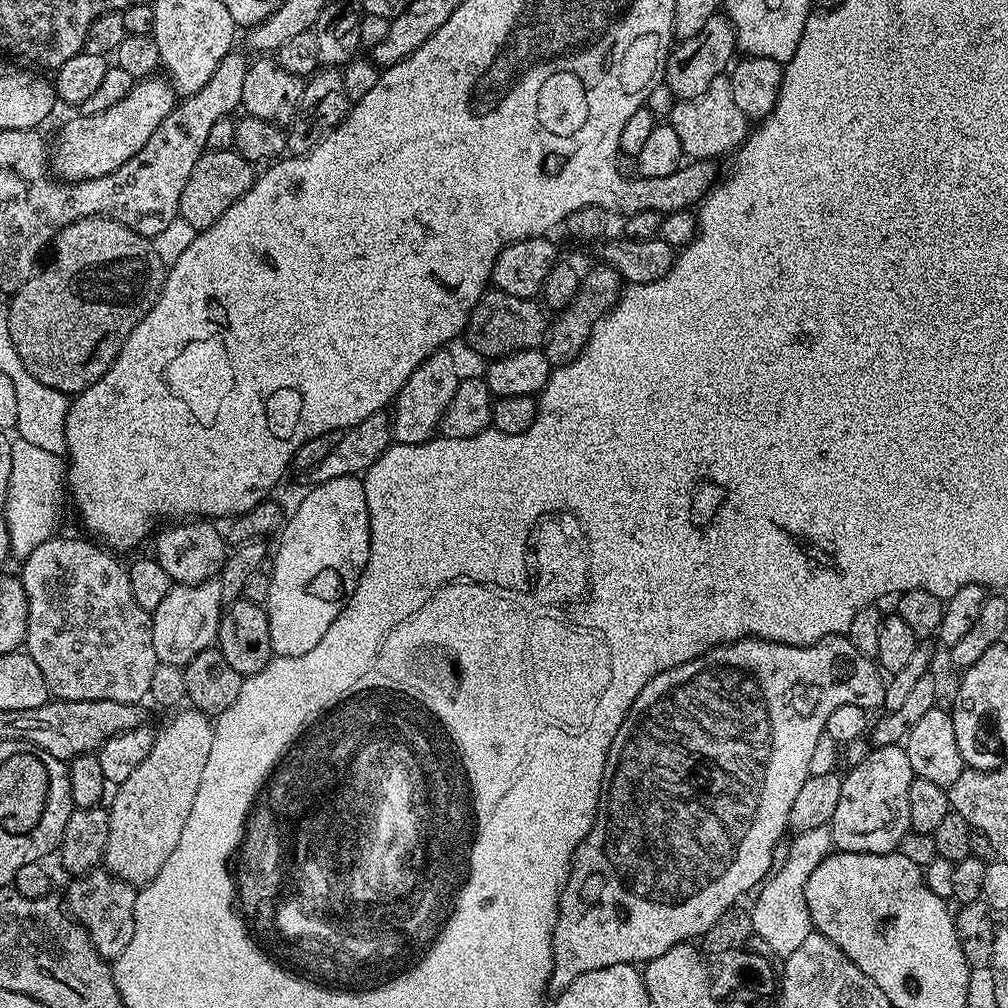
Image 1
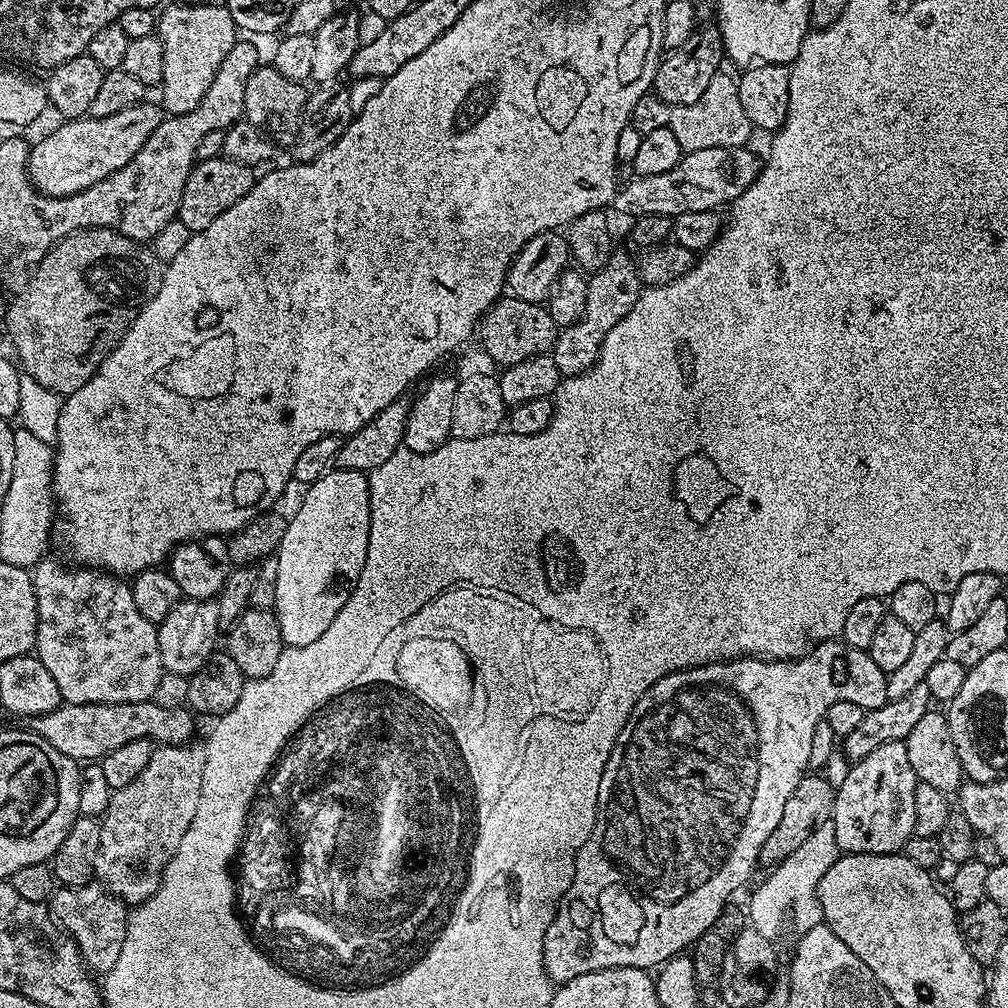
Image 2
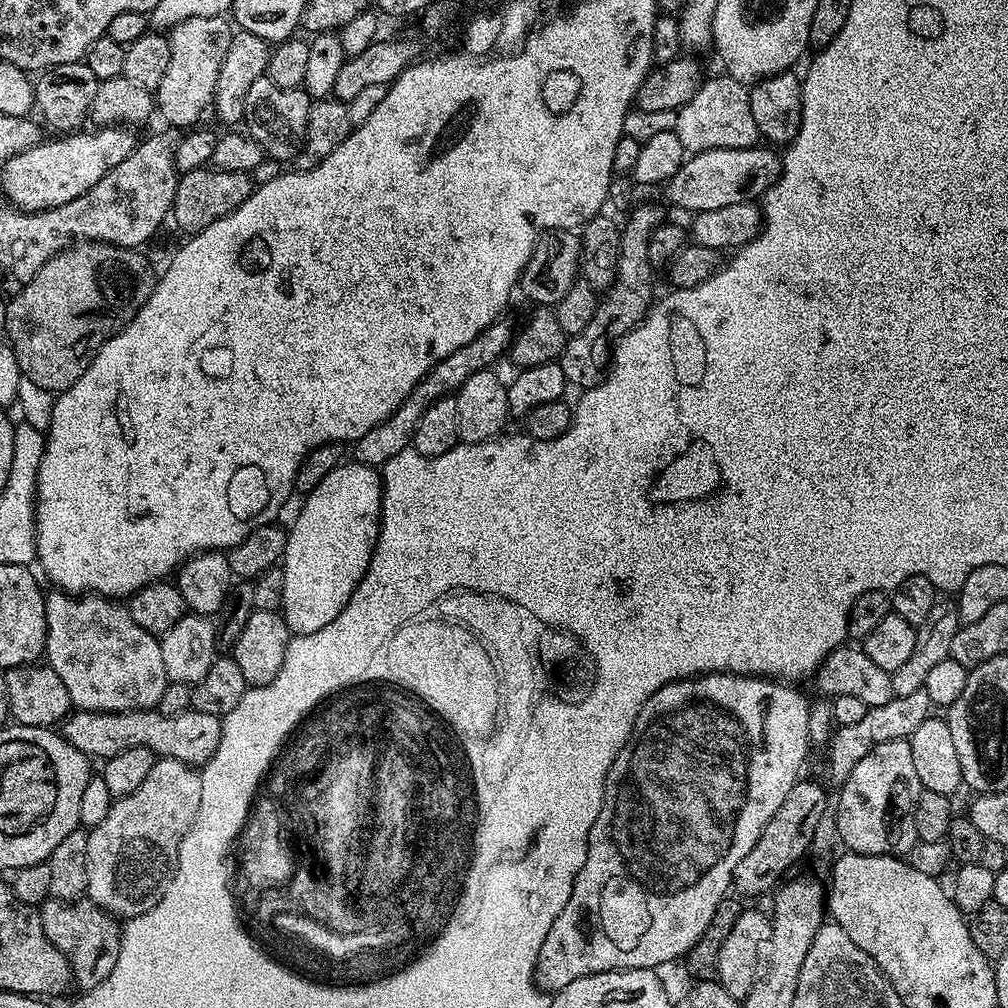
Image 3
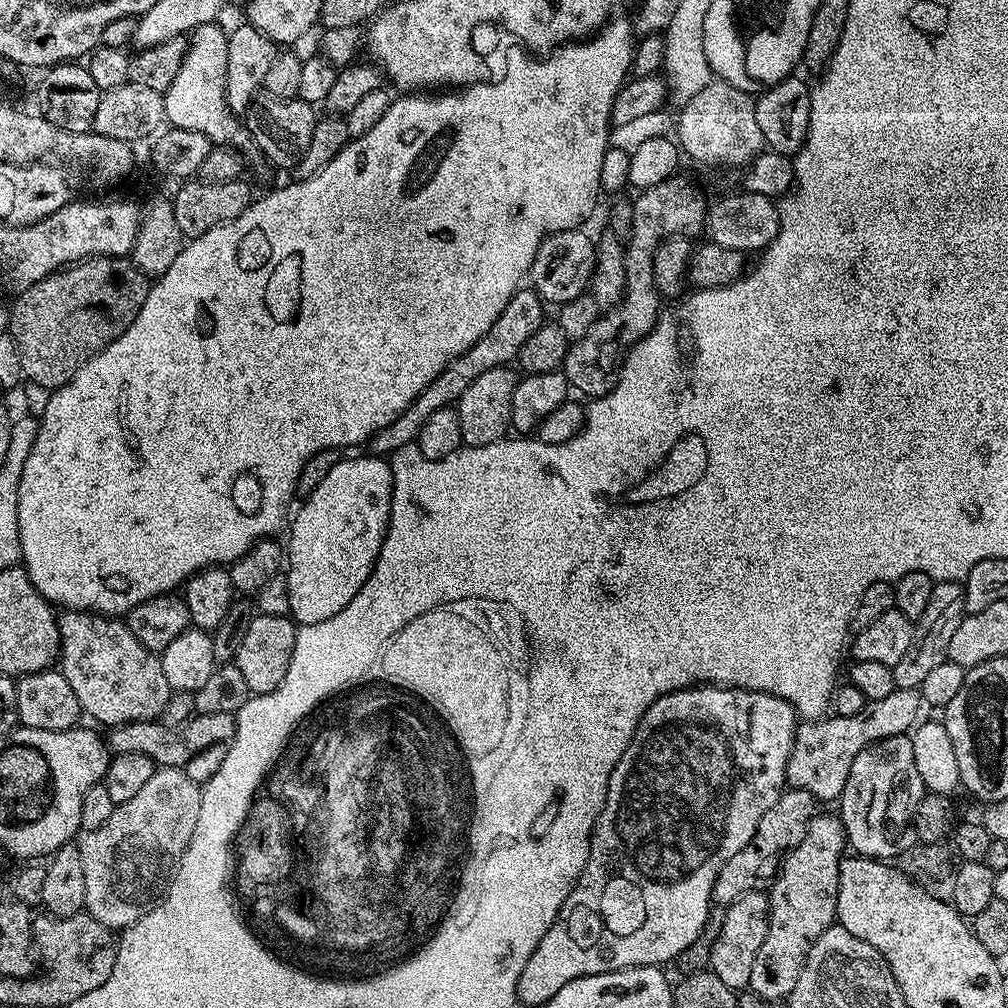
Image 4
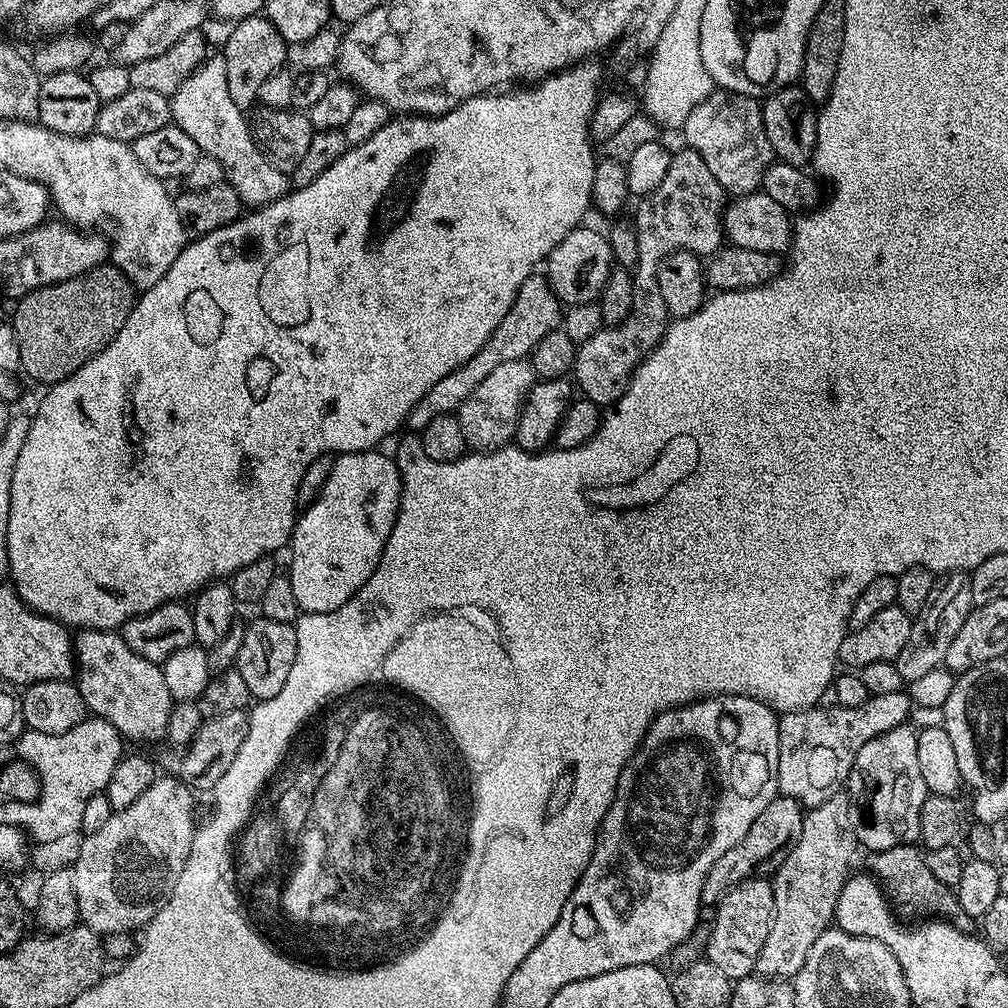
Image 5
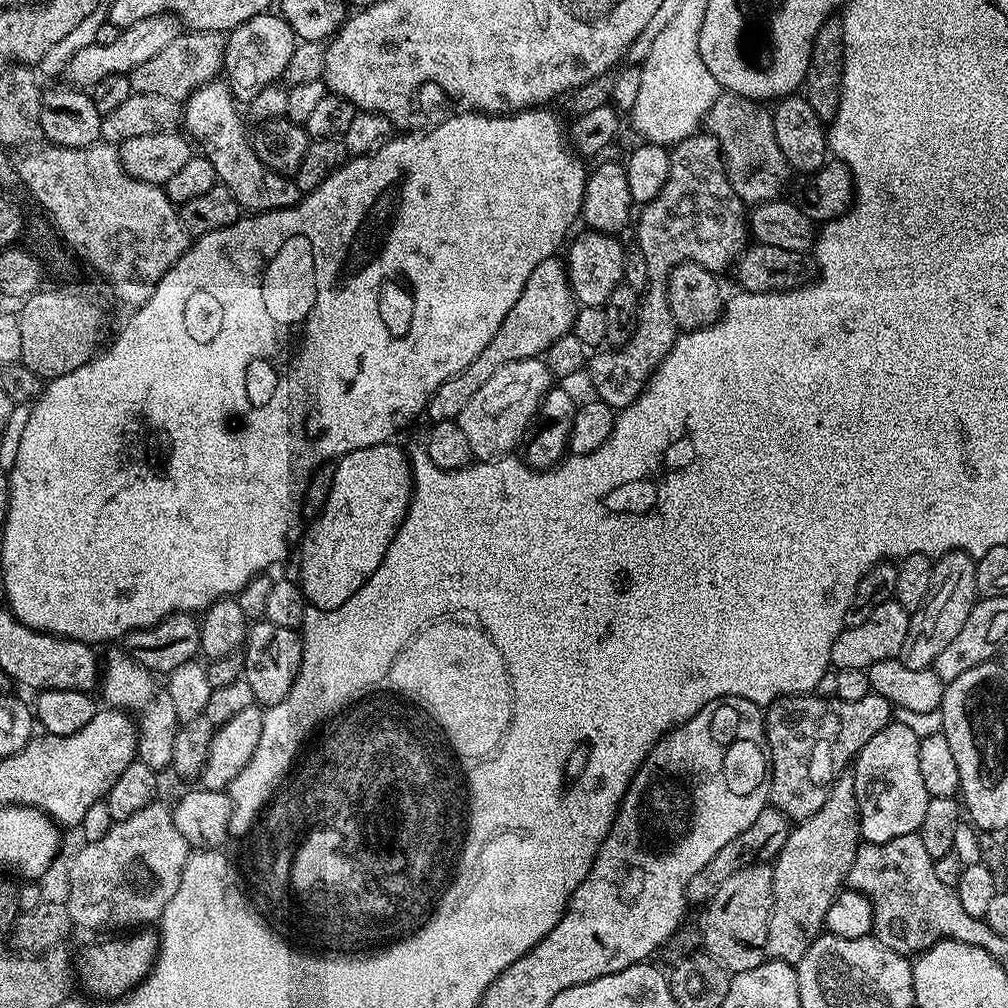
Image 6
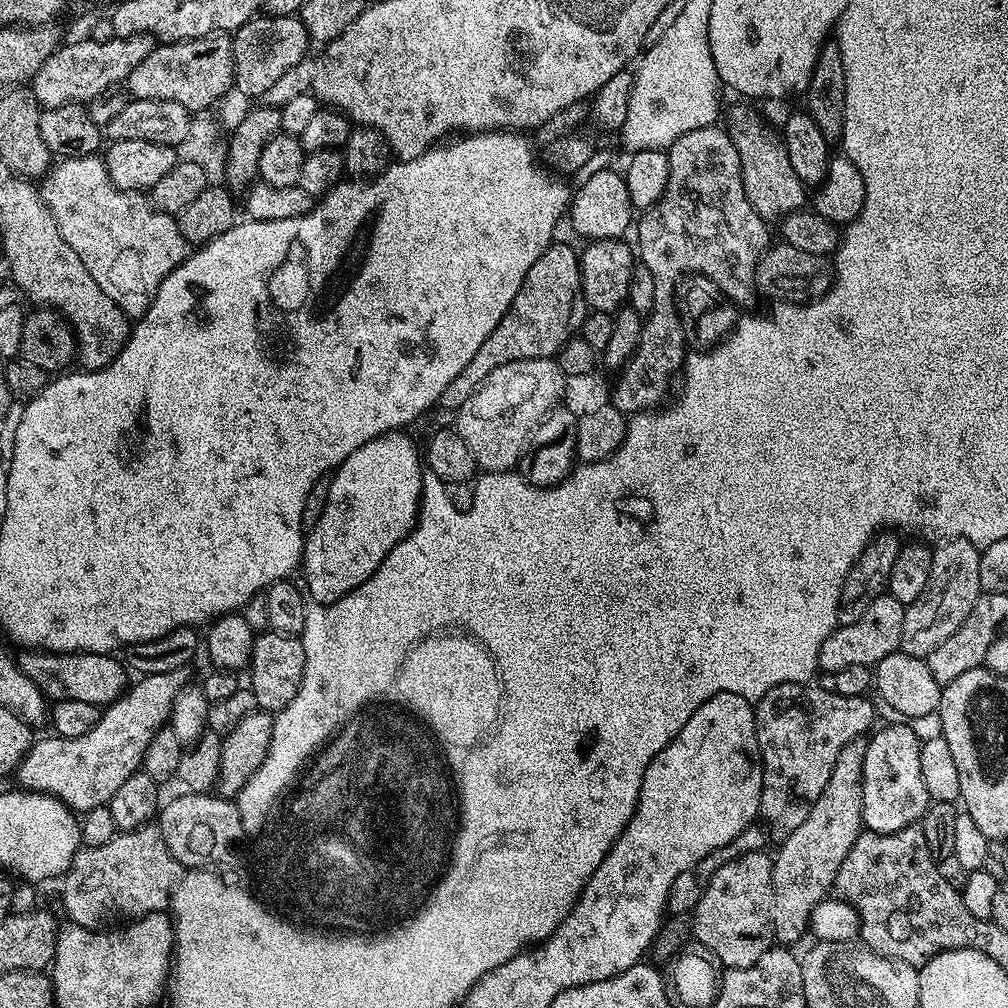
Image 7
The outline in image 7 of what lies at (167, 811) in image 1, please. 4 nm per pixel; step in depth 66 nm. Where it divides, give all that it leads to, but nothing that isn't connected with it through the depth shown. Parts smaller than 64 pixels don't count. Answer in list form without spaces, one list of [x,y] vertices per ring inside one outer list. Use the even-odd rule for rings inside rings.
[[[149,822],[133,832],[117,831],[106,846],[81,847],[62,877],[64,908],[71,923],[93,930],[123,926],[151,912],[165,911],[182,879],[182,865],[170,854],[159,827]]]

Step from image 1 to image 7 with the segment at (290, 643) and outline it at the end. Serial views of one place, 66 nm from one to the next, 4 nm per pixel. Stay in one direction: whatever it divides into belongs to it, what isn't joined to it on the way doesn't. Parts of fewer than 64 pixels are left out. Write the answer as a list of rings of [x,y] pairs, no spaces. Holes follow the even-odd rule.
[[[404,430],[385,432],[383,436],[366,442],[366,446],[358,446],[358,450],[354,450],[354,454],[350,454],[350,458],[343,460],[331,473],[328,501],[318,522],[307,533],[302,557],[303,583],[307,595],[315,603],[333,604],[338,598],[362,586],[366,578],[378,570],[386,554],[390,554],[390,550],[398,546],[398,542],[402,542],[402,538],[406,538],[416,524],[425,469],[422,467],[421,449],[420,452],[416,449],[415,442],[406,433]]]

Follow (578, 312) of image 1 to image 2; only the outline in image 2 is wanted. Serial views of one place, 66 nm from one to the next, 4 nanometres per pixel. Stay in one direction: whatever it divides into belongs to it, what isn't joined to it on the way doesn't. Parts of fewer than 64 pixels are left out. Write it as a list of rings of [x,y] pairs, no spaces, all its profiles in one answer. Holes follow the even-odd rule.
[[[620,250],[613,251],[606,266],[591,273],[587,281],[585,312],[573,325],[559,329],[556,345],[552,347],[550,353],[554,358],[554,366],[558,366],[561,377],[583,376],[596,363],[606,334],[610,334],[610,330],[614,330],[614,326],[618,326],[618,322],[622,322],[622,318],[630,314],[634,302],[638,302],[642,291],[637,261],[633,257],[631,260]]]

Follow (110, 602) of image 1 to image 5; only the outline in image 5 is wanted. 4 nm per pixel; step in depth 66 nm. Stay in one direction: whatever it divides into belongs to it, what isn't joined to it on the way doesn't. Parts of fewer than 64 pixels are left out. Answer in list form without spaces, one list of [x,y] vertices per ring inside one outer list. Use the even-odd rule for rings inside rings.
[[[86,628],[74,636],[76,670],[74,683],[80,689],[92,716],[102,718],[120,731],[125,741],[161,740],[168,734],[173,698],[159,664],[134,654],[119,631]]]

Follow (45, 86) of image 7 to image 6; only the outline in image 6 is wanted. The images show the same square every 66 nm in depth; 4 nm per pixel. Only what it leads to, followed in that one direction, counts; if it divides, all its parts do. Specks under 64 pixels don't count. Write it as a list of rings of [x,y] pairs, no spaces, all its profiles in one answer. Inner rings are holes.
[[[167,12],[158,14],[154,18],[142,18],[142,22],[134,22],[134,26],[125,28],[118,34],[115,42],[107,46],[94,43],[79,50],[68,62],[66,76],[69,76],[71,83],[81,90],[91,90],[95,84],[102,82],[102,78],[110,78],[114,74],[129,75],[142,62],[150,62],[165,46],[170,46],[174,38],[178,38],[182,31],[182,25],[174,16]]]

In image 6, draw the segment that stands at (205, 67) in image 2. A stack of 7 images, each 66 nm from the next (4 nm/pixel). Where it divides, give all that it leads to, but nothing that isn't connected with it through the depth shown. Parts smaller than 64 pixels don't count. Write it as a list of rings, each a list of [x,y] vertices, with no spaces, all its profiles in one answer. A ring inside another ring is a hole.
[[[217,78],[211,80],[206,86],[202,86],[196,93],[183,101],[182,124],[185,129],[188,127],[189,133],[187,132],[187,135],[195,141],[198,148],[198,143],[200,143],[199,151],[214,166],[217,181],[224,184],[226,190],[230,190],[230,194],[234,194],[238,206],[245,213],[273,212],[274,210],[282,210],[283,208],[294,206],[299,202],[302,195],[300,187],[296,185],[295,179],[284,176],[281,172],[270,170],[260,161],[258,154],[252,148],[250,132],[244,129],[245,117],[242,112],[242,117],[240,117],[239,110],[241,112],[237,101],[232,99],[232,91],[229,90],[227,83],[223,79]]]

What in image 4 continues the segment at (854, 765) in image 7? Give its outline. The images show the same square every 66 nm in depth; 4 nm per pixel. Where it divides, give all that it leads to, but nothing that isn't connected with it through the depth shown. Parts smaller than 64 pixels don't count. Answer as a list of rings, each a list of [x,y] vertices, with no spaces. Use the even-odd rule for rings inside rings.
[[[817,814],[810,822],[810,830],[806,830],[806,838],[784,857],[780,871],[770,885],[768,896],[768,929],[766,938],[758,950],[758,958],[754,958],[754,970],[750,970],[748,988],[751,995],[762,1000],[773,1002],[787,1001],[798,982],[798,974],[802,974],[802,966],[818,938],[826,929],[837,923],[838,886],[840,885],[840,861],[846,856],[846,837],[844,824],[839,815],[824,816]]]

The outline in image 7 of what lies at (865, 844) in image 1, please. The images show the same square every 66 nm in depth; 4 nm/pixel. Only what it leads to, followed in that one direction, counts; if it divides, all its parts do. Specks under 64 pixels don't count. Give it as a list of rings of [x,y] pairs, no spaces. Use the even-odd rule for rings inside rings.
[[[909,723],[884,724],[877,727],[867,737],[867,741],[862,786],[863,827],[869,832],[897,832],[913,827],[930,805],[926,786],[922,783],[922,769],[918,763],[922,742],[915,736]]]

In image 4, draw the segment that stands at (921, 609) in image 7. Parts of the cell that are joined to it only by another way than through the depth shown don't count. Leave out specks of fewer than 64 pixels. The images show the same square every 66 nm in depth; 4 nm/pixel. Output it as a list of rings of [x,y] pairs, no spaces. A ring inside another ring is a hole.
[[[955,580],[933,583],[926,614],[922,614],[922,618],[915,621],[915,631],[910,636],[912,641],[910,639],[907,641],[901,654],[901,661],[891,667],[893,685],[898,688],[919,689],[933,670],[943,669],[948,659],[950,638],[956,633],[965,615],[963,583]]]

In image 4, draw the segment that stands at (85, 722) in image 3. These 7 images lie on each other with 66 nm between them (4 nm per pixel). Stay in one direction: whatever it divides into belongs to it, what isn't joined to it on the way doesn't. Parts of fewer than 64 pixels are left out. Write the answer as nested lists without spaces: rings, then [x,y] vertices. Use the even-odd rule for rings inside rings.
[[[199,714],[192,717],[181,728],[168,728],[165,724],[156,720],[131,720],[129,724],[117,724],[107,733],[106,743],[113,753],[122,754],[146,754],[146,758],[153,760],[157,766],[165,768],[177,768],[186,774],[186,778],[197,782],[208,780],[216,773],[218,766],[226,758],[230,746],[236,737],[236,718],[233,714]]]

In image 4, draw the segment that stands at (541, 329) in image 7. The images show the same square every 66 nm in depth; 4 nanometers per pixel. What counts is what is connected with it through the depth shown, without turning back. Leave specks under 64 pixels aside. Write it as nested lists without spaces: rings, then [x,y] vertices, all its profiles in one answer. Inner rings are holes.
[[[524,286],[517,290],[510,298],[506,310],[502,310],[498,322],[494,322],[494,326],[490,326],[490,330],[486,330],[486,334],[482,334],[482,338],[478,338],[478,342],[470,346],[466,354],[451,360],[446,370],[438,374],[438,378],[434,378],[434,382],[430,382],[430,386],[426,386],[426,390],[422,390],[422,394],[414,398],[412,405],[402,410],[402,414],[394,418],[394,422],[390,422],[390,426],[378,430],[378,434],[370,441],[371,451],[381,458],[391,457],[393,452],[415,441],[422,426],[426,426],[426,418],[430,418],[430,414],[453,407],[459,402],[462,394],[466,394],[466,390],[470,387],[470,382],[482,378],[486,370],[511,365],[511,360],[513,363],[519,357],[520,348],[526,342],[526,338],[530,338],[530,334],[534,334],[534,330],[538,330],[541,324],[545,323],[544,311],[546,311],[544,301],[538,293],[532,291],[531,287]]]

